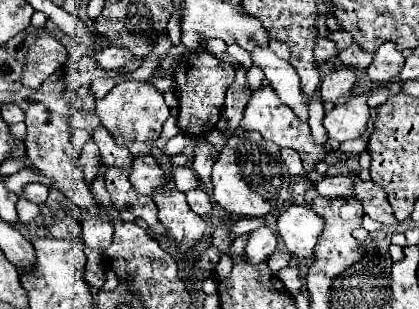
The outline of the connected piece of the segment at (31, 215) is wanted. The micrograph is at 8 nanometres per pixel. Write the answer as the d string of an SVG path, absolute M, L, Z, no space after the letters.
M18 200L18 216L20 216L20 222L30 224L30 222L36 220L38 214L40 214L40 206L38 204L28 202L28 200Z

